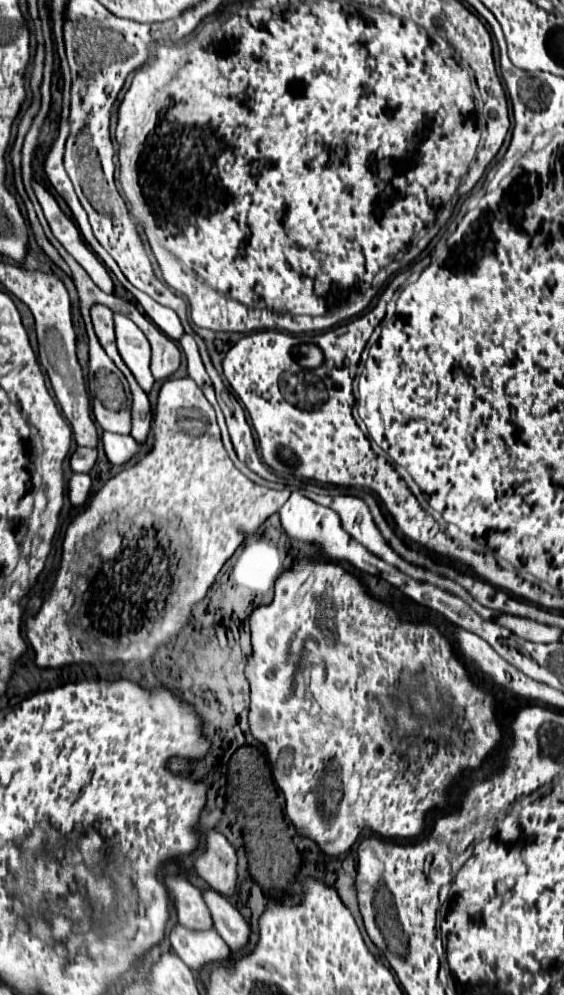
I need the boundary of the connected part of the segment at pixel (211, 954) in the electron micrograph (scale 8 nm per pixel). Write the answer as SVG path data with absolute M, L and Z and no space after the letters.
M175 925L169 935L169 943L173 951L193 971L201 971L205 965L211 963L223 963L231 955L231 949L215 929L203 933L189 933L187 929L183 929L183 925Z

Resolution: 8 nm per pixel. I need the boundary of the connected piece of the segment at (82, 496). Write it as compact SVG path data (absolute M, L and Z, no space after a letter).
M73 473L69 479L69 499L73 505L81 507L87 503L91 493L91 477L89 475L81 475L81 473Z

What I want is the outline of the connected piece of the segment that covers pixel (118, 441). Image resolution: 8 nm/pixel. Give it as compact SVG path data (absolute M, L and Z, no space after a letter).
M103 433L103 447L113 465L127 465L139 453L139 443L133 437L119 437L113 433Z

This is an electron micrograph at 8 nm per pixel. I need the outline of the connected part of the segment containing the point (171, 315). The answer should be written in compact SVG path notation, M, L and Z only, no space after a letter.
M131 287L131 293L137 297L137 301L141 303L141 307L145 309L145 313L153 319L153 323L155 323L167 337L171 337L171 339L177 341L177 339L181 339L181 337L185 335L185 329L183 329L177 313L175 313L173 309L167 309L167 307L155 303L149 295L145 295L143 291L139 291L139 289L135 289L135 287Z

